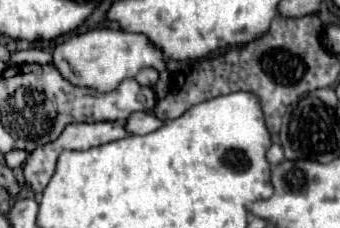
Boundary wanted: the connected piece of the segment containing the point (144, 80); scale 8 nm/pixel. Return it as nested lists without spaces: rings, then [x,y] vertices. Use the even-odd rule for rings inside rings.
[[[143,68],[143,70],[135,76],[135,80],[137,80],[139,84],[143,84],[143,86],[155,86],[155,82],[159,80],[159,72],[157,72],[155,68]]]

